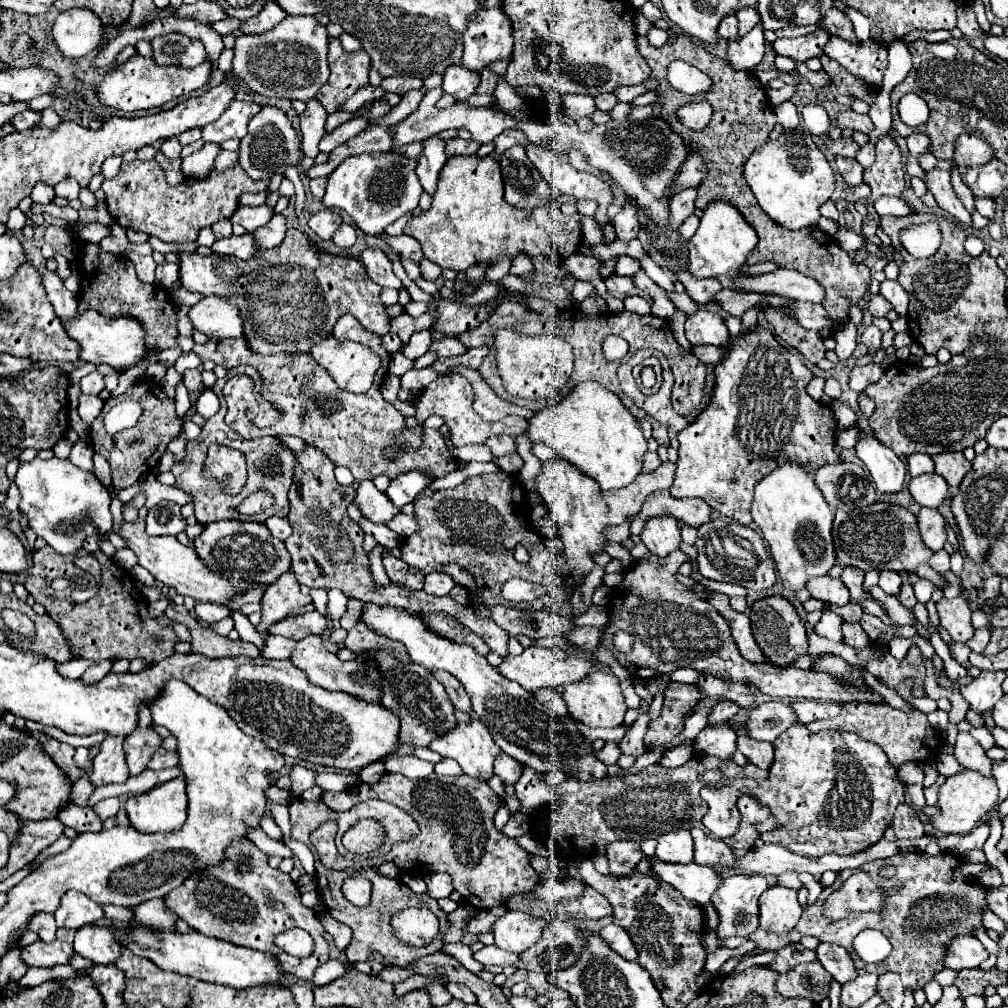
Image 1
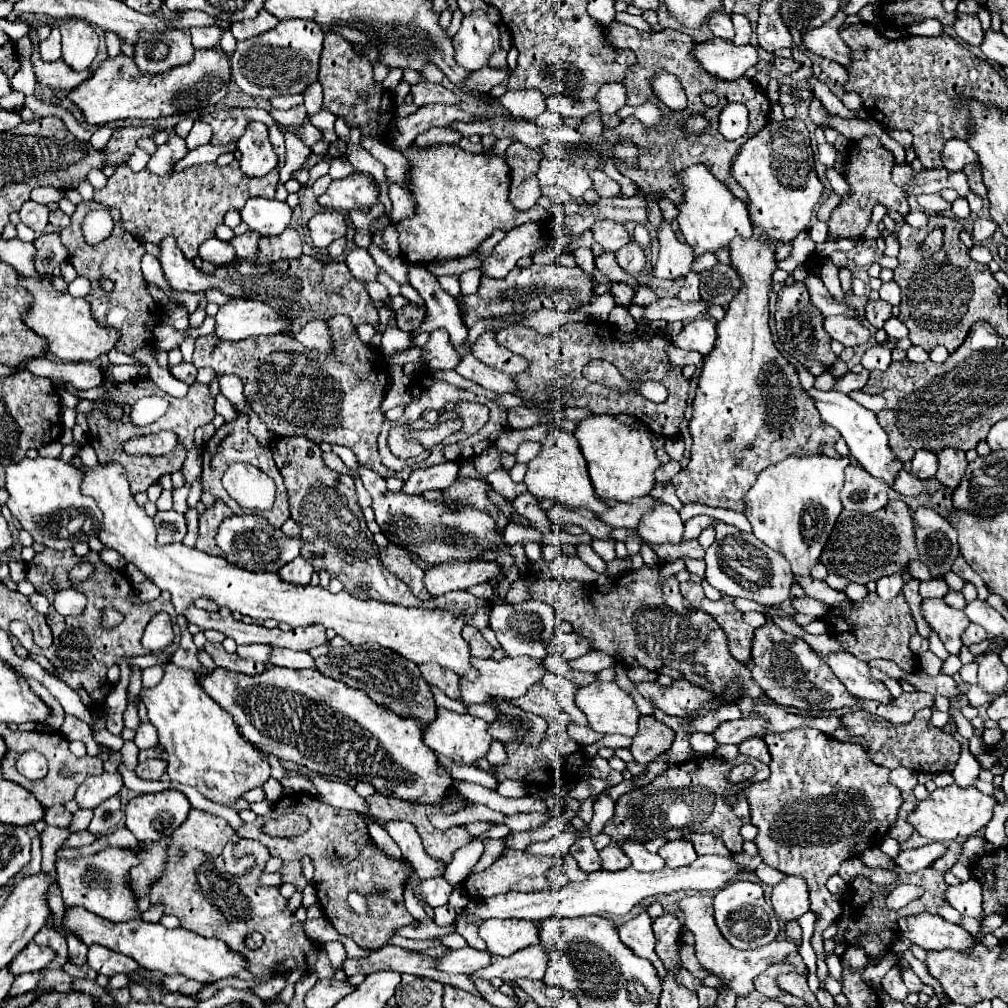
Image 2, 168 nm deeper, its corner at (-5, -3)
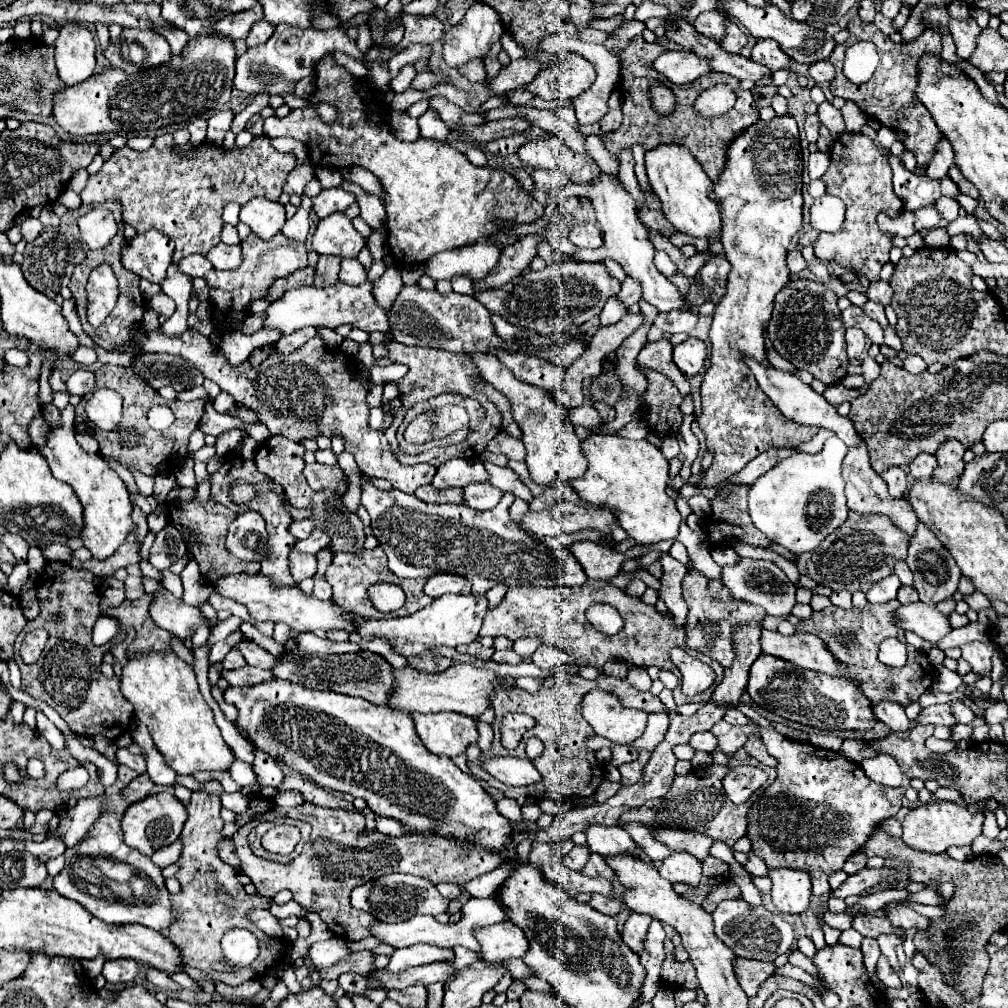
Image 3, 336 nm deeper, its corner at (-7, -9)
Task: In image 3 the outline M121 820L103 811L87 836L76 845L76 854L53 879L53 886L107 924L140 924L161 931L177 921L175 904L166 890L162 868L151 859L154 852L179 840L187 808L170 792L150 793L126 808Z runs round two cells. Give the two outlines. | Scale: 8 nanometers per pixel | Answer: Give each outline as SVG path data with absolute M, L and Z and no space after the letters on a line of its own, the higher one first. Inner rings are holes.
M170 792L150 793L150 796L139 800L126 808L120 825L122 827L124 843L141 854L152 857L154 852L170 846L179 840L184 823L187 820L187 808Z
M103 811L75 846L76 854L53 879L53 886L61 896L81 904L89 915L104 923L140 924L156 931L170 929L177 915L164 884L163 869L150 856L124 843L120 821L112 812Z

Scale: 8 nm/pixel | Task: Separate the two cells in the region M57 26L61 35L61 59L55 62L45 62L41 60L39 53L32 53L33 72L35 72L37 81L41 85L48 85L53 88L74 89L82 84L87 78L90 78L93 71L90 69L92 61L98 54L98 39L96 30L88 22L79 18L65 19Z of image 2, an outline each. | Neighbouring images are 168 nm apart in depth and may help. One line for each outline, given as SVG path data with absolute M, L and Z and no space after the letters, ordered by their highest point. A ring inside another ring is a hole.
M79 18L65 19L57 26L61 35L61 59L71 69L87 70L98 54L96 30Z
M32 53L33 72L35 72L37 81L41 85L48 85L53 88L74 89L82 84L87 78L90 78L93 71L90 68L87 70L74 70L68 66L62 59L55 62L45 62L41 60L39 53Z

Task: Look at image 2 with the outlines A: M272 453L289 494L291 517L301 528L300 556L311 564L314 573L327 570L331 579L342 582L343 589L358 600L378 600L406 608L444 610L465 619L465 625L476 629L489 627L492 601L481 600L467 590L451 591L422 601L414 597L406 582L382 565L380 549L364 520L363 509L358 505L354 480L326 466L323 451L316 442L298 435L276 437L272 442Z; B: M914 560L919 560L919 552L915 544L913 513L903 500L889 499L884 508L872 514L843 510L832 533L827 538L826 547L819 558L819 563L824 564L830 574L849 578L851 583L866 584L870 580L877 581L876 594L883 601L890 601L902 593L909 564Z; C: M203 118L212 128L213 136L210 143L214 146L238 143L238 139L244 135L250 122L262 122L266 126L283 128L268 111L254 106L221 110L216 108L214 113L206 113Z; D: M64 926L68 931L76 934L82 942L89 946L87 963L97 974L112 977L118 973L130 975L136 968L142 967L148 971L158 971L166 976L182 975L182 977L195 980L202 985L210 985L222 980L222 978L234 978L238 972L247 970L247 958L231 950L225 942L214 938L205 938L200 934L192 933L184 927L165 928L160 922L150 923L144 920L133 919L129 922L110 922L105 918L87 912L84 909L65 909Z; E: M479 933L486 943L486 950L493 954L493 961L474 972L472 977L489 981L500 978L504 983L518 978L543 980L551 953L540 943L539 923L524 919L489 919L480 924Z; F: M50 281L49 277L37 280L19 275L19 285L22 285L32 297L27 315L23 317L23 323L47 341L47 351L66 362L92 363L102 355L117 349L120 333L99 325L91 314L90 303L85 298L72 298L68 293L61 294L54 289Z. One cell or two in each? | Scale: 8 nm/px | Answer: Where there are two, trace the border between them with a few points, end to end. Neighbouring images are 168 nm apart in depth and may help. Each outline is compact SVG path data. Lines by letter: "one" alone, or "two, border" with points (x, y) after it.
A: one
B: two, border (905, 576), (893, 573), (883, 575), (877, 581)
C: one
D: two, border (89, 946), (93, 943), (105, 945), (131, 957), (139, 965)
E: two, border (539, 943), (530, 944), (506, 956), (493, 955)
F: one

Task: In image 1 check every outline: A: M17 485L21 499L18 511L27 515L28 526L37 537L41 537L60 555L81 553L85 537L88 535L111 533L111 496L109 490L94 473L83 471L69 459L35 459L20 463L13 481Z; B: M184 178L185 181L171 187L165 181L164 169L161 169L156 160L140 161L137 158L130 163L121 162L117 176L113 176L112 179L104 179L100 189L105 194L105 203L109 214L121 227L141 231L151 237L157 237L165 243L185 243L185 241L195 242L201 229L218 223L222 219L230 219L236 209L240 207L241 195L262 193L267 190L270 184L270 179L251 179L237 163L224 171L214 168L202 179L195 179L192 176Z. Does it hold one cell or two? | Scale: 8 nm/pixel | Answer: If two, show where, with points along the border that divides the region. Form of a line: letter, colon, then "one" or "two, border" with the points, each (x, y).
A: one
B: one

